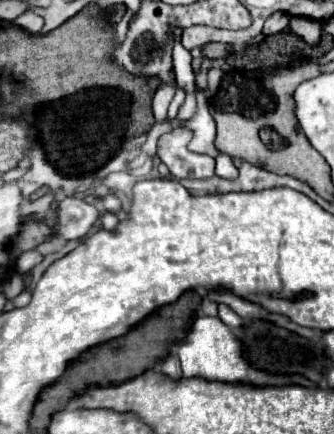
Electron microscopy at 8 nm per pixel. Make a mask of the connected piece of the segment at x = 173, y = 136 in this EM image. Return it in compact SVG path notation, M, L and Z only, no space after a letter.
M180 125L158 139L156 155L176 179L206 179L214 175L214 157L186 149L192 137L192 131Z

